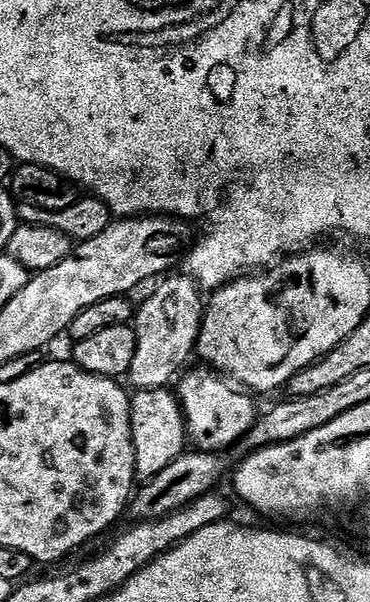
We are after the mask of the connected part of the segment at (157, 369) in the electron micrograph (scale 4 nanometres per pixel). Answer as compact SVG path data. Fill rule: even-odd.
M185 273L177 274L162 278L156 284L158 287L154 289L153 295L146 297L142 307L140 304L136 308L137 348L127 379L134 383L137 391L168 388L169 382L173 378L174 382L186 370L185 362L194 358L197 350L197 338L201 335L207 303L204 298L201 300L203 291L196 279L189 278Z

